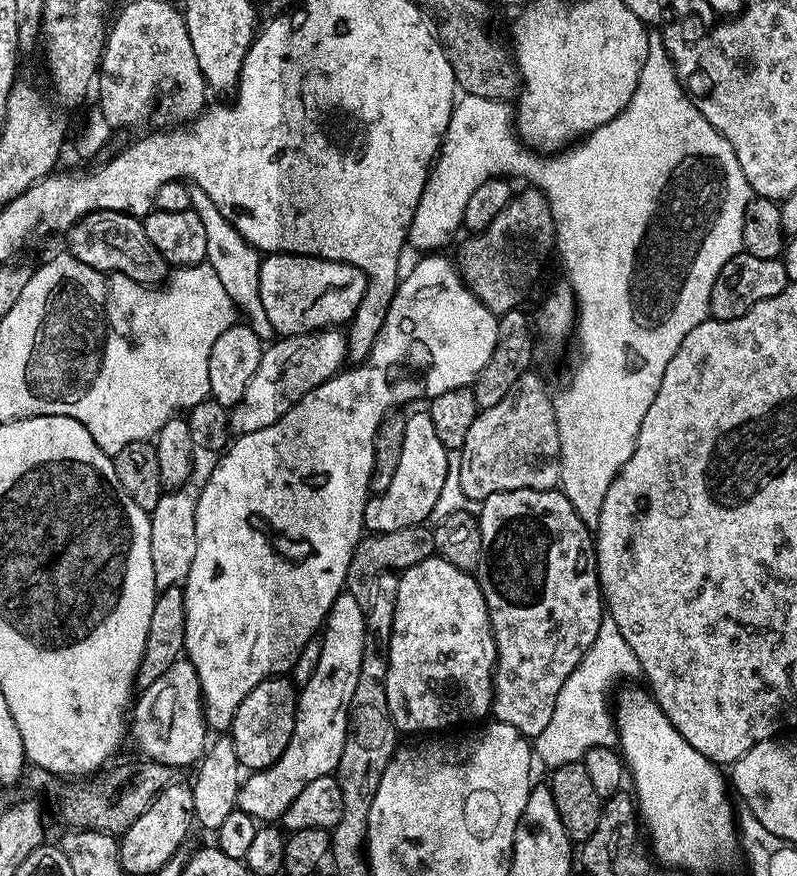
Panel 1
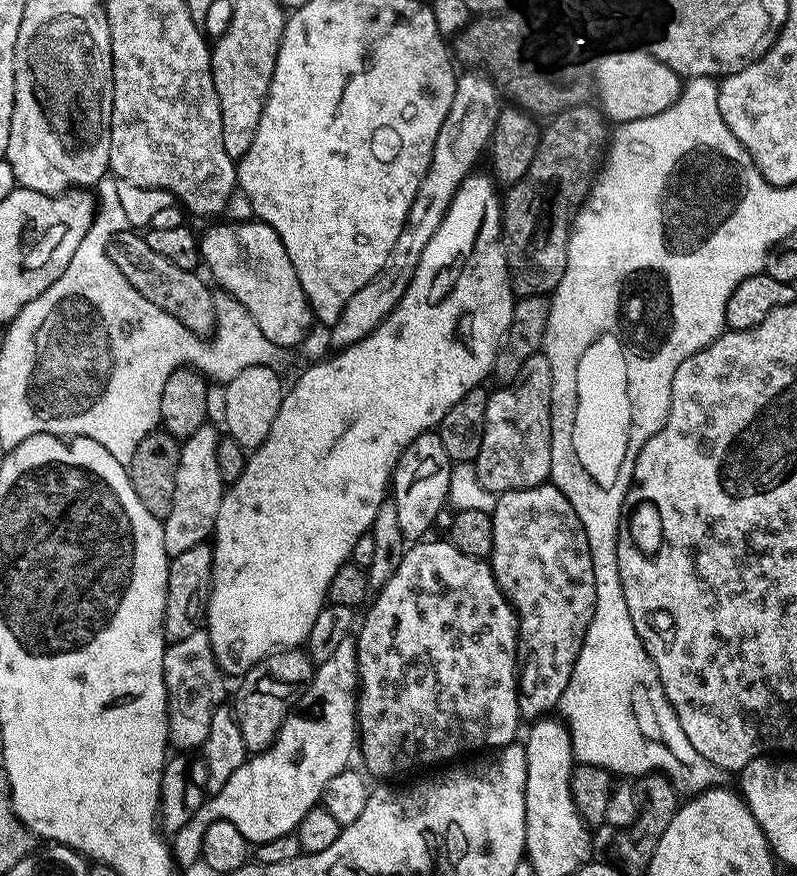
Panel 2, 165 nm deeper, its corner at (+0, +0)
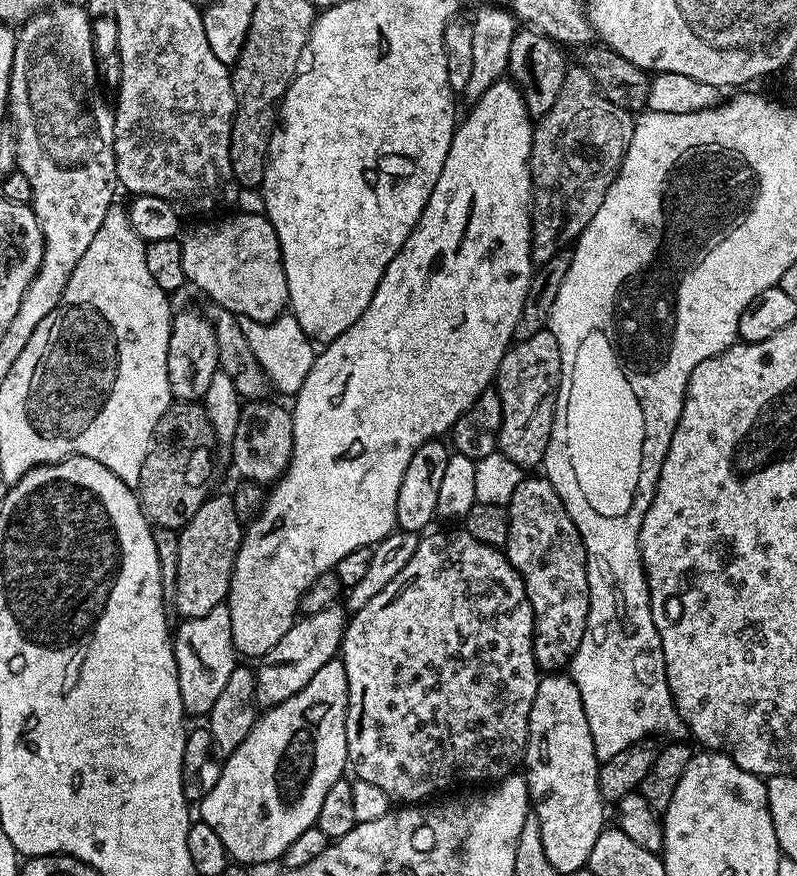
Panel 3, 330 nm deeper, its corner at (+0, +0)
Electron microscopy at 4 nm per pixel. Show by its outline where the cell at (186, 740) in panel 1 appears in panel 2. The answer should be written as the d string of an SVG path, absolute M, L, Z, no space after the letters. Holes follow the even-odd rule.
M207 631L173 640L164 649L164 685L168 691L168 739L176 750L199 749L210 734L210 718L224 703L226 677L214 658Z

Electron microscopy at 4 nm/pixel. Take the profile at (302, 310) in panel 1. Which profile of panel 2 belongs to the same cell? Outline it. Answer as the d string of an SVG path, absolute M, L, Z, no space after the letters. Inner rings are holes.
M249 218L243 222L223 222L224 224L212 224L203 233L199 233L200 258L203 267L208 267L207 275L217 280L221 284L223 291L234 297L258 322L258 330L270 338L279 348L289 350L295 349L295 344L300 344L304 340L304 331L312 324L312 308L308 305L309 293L298 282L294 266L290 262L288 248L284 244L285 237L276 232L277 229L271 224L261 222L256 218Z

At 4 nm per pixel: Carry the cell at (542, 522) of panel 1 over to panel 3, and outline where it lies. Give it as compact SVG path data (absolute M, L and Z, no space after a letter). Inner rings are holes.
M540 474L522 481L506 507L510 518L506 555L522 578L532 607L536 667L548 674L567 669L582 642L588 612L592 610L588 559L578 526L566 514L554 486Z

